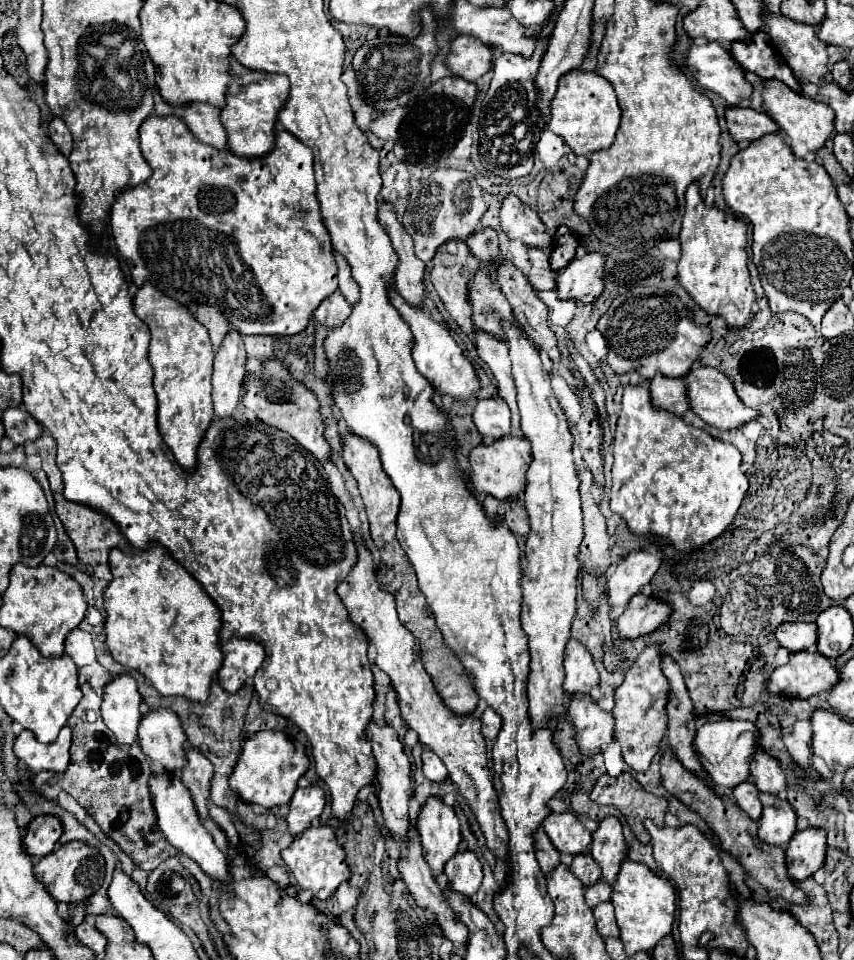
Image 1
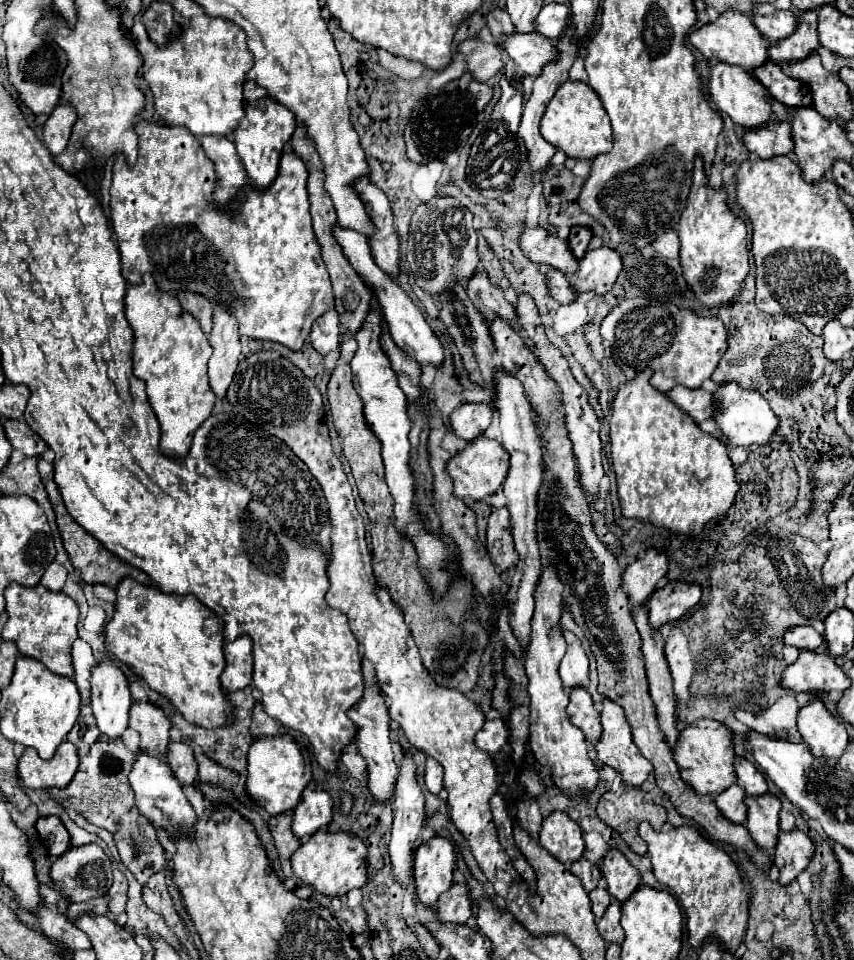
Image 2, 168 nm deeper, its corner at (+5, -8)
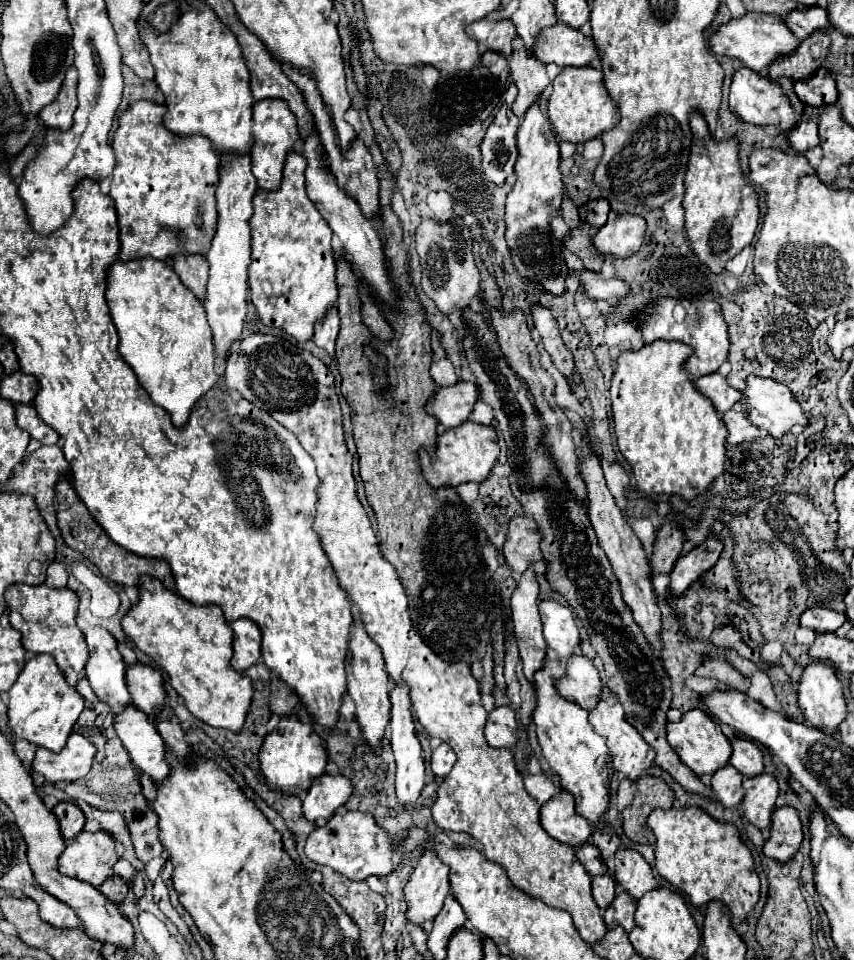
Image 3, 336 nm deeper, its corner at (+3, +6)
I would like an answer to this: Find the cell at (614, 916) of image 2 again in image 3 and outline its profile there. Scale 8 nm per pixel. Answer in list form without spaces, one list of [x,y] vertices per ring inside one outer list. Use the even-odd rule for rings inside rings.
[[[621,891],[621,893],[615,895],[609,909],[605,909],[603,919],[605,919],[607,927],[621,925],[629,933],[633,929],[633,925],[635,925],[633,913],[635,913],[635,899],[631,895],[627,895],[625,891]]]

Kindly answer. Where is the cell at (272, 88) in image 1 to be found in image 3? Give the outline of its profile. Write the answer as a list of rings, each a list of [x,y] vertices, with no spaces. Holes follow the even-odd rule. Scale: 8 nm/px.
[[[263,99],[253,105],[253,125],[255,125],[255,145],[251,151],[251,163],[253,163],[253,175],[259,183],[259,189],[273,191],[281,185],[283,179],[283,165],[287,153],[293,149],[295,141],[299,139],[299,129],[295,125],[295,115],[287,107],[285,101],[279,99]]]

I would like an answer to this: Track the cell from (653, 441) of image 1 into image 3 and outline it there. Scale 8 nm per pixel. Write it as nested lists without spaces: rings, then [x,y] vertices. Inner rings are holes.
[[[653,341],[637,351],[623,351],[611,379],[617,445],[629,461],[643,493],[671,493],[693,499],[725,471],[727,427],[711,399],[695,389],[683,363],[691,347],[677,341]]]

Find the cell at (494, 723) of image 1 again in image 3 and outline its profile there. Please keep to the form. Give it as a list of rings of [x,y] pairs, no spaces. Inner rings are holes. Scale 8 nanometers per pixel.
[[[497,707],[489,713],[485,727],[487,743],[495,749],[513,749],[517,745],[517,717],[511,707]]]

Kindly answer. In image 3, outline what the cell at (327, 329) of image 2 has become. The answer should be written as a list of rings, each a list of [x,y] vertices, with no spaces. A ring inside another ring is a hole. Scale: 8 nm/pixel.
[[[331,309],[323,321],[315,323],[313,341],[315,341],[317,347],[323,347],[333,357],[335,355],[337,333],[339,333],[339,315],[337,315],[335,309]]]

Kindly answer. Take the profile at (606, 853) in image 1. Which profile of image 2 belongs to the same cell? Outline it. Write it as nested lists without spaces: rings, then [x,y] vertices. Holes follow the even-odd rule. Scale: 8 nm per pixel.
[[[611,847],[611,849],[605,853],[599,869],[601,869],[601,873],[603,873],[605,881],[607,881],[607,891],[609,891],[615,899],[619,899],[619,901],[627,899],[627,897],[641,885],[639,871],[637,871],[637,869],[627,861],[627,857],[625,857],[619,849],[615,849],[615,847]]]

